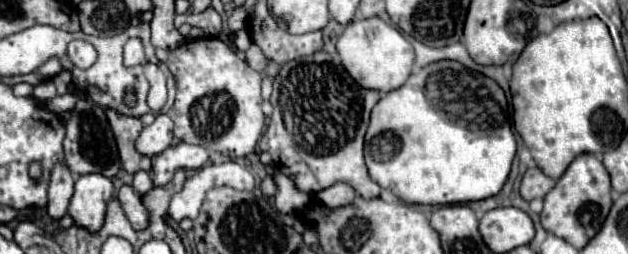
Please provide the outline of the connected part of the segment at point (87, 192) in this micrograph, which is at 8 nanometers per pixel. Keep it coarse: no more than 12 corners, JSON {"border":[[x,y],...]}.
{"border":[[80,175],[68,213],[98,233],[114,185],[104,175]]}

